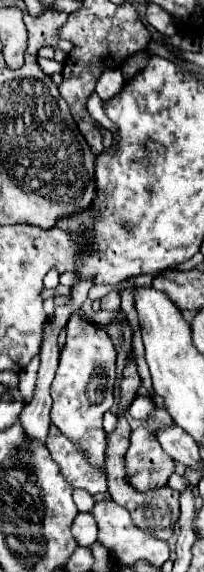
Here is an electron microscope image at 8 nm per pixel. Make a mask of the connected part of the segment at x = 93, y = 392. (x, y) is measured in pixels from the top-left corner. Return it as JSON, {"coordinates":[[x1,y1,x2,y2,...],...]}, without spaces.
{"coordinates":[[71,313,67,321,67,337,59,357,59,369,51,385,51,423,65,435,71,437,73,445,81,449,87,463,95,469,105,471,107,461,107,433,103,431,103,415,113,405,115,385,115,347,105,333,87,321,81,313]]}

